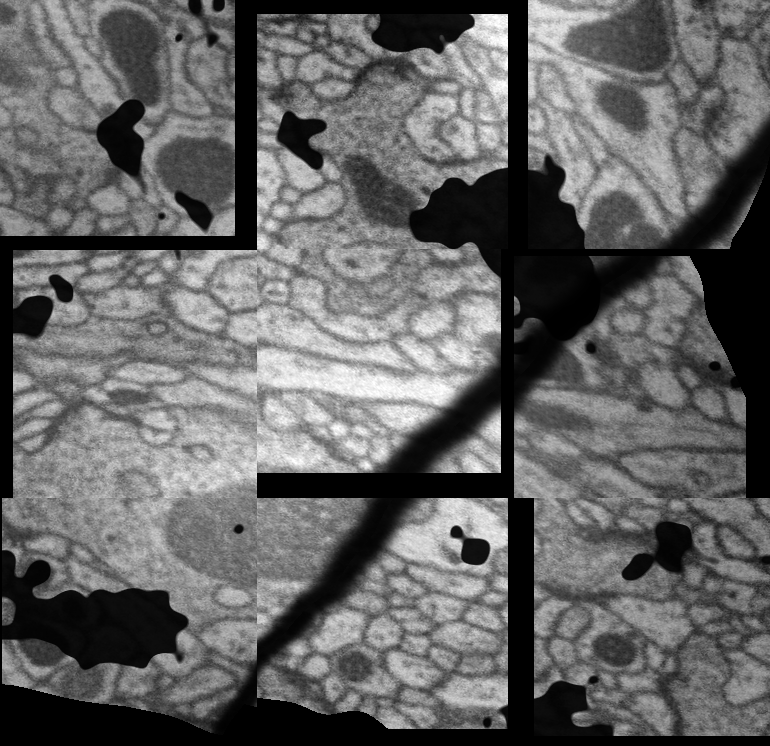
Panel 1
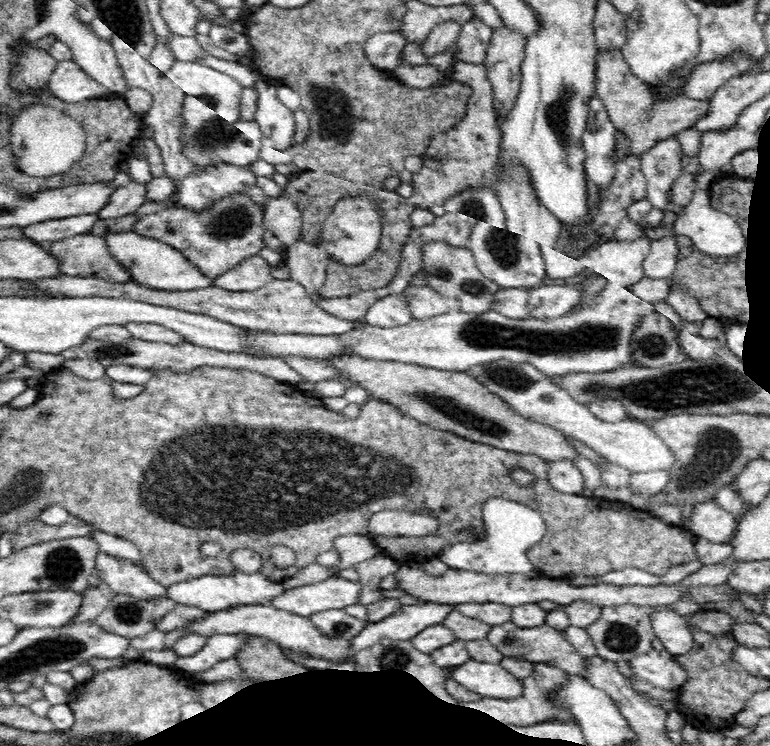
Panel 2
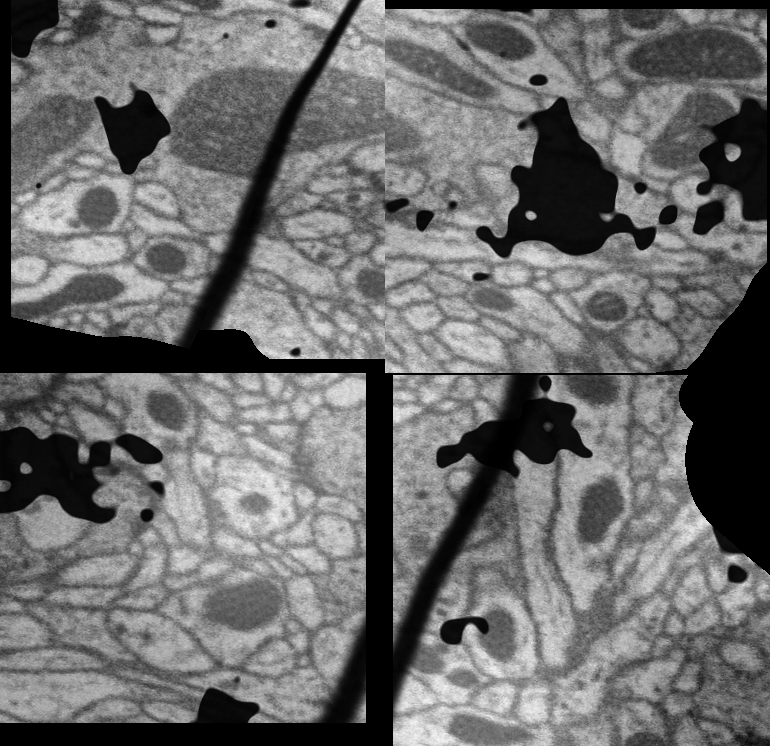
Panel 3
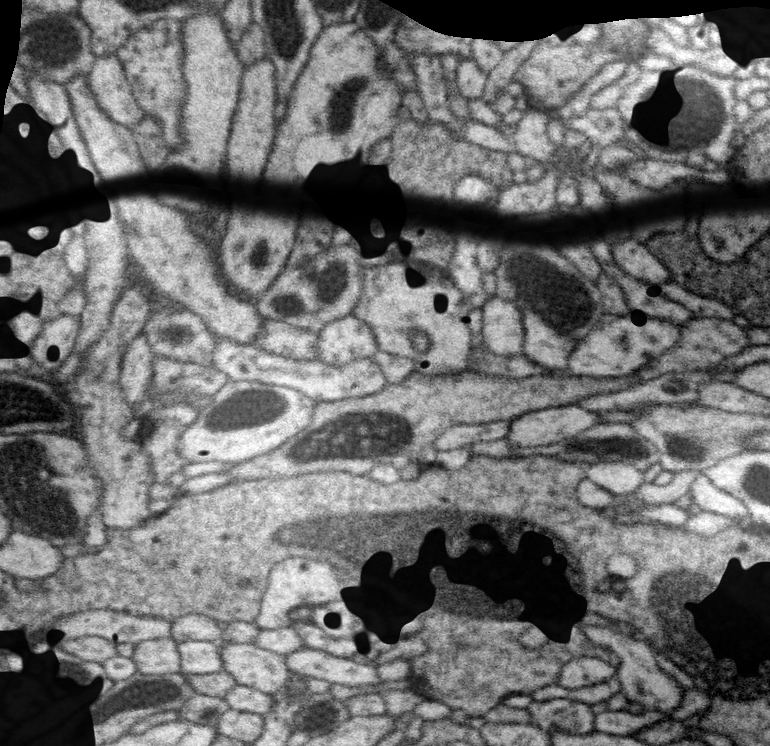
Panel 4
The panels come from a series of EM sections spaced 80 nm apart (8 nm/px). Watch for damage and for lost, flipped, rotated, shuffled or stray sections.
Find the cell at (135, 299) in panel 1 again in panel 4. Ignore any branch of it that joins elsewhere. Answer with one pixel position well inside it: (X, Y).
(702, 343)

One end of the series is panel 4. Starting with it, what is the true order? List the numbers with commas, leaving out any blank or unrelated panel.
4, 3, 2, 1

